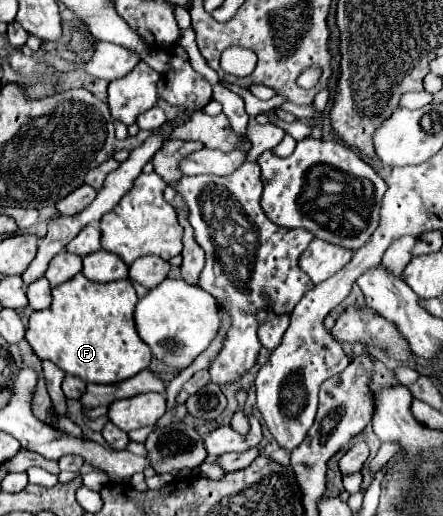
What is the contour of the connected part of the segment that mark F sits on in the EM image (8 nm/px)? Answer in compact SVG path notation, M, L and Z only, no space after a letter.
M83 274L73 276L65 284L53 288L53 302L47 310L37 310L29 318L29 326L25 330L25 340L31 344L33 352L41 360L51 360L63 372L79 376L85 382L97 384L115 384L127 380L149 366L153 354L151 348L139 338L133 324L133 310L137 304L135 288L131 280L115 280L115 282L91 282Z

